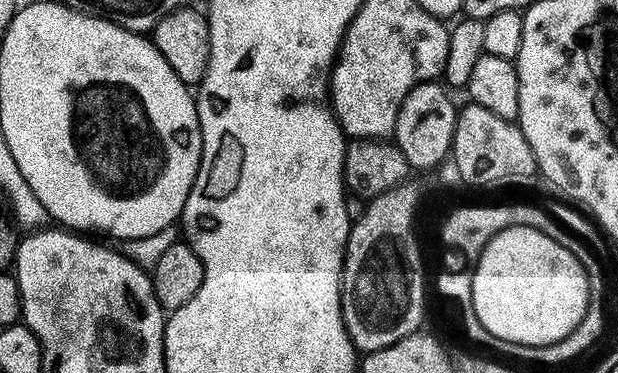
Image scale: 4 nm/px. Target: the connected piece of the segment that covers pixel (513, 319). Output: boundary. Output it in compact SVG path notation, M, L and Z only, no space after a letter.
M515 226L514 228L506 228L502 232L498 232L498 234L486 244L483 252L480 253L480 257L475 259L474 266L476 266L476 271L470 275L474 312L478 316L482 328L486 328L486 332L490 332L500 342L513 342L514 344L526 344L527 346L549 346L550 344L554 344L558 340L562 340L580 323L590 301L588 274L582 268L579 260L576 259L563 244L550 240L542 232L538 232L529 226Z

